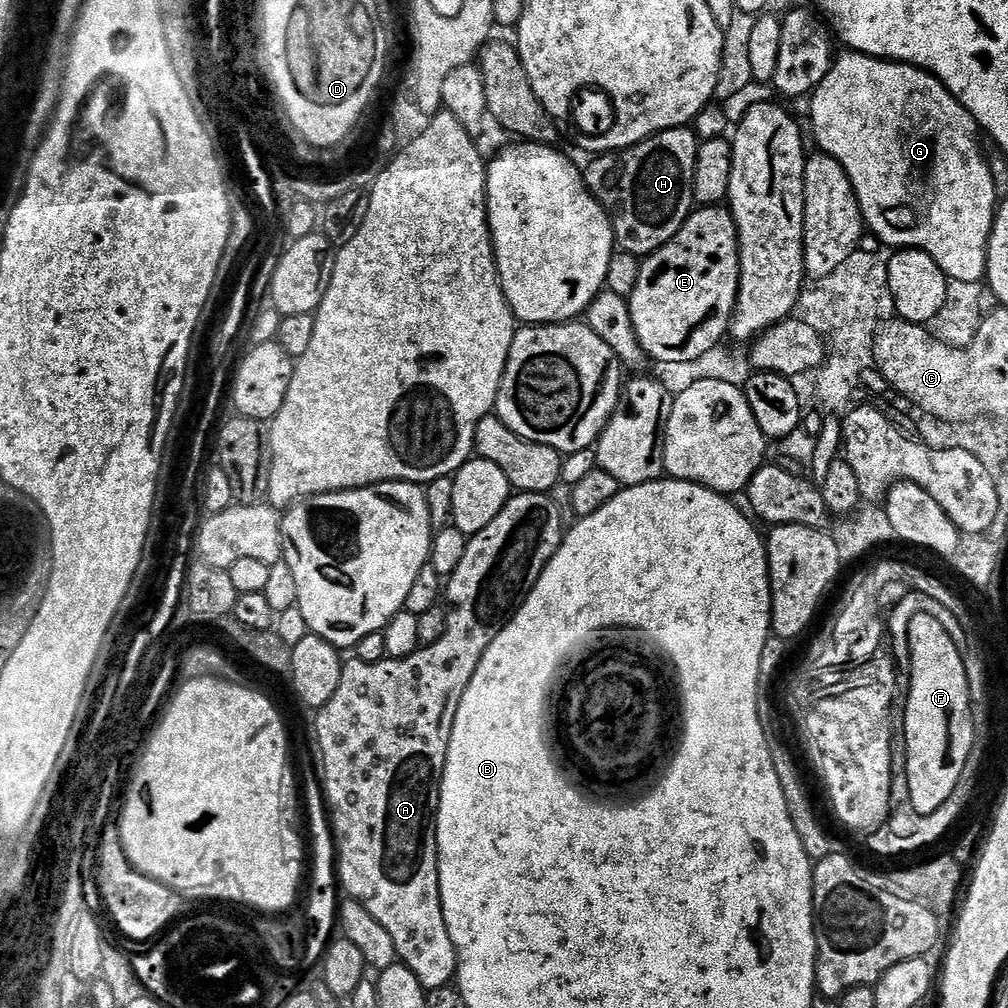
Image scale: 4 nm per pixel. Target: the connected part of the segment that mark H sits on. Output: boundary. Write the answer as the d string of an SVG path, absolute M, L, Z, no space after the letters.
M691 127L671 128L651 136L641 144L625 148L623 152L609 152L595 157L596 160L584 172L593 196L600 201L608 219L612 221L612 234L615 243L623 251L632 252L639 258L657 252L688 221L694 211L692 199L692 183L694 182L694 166L696 165L696 149L698 137Z

